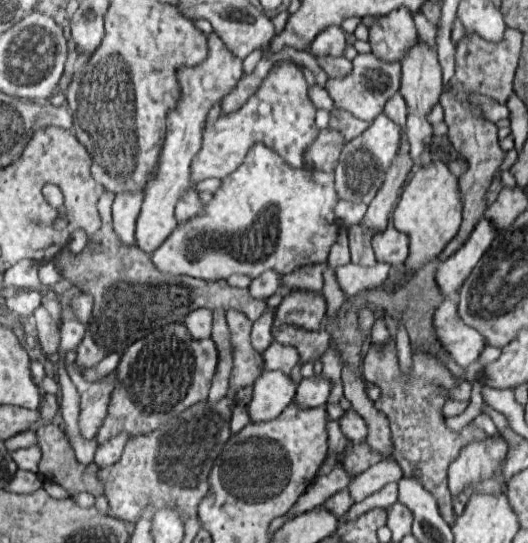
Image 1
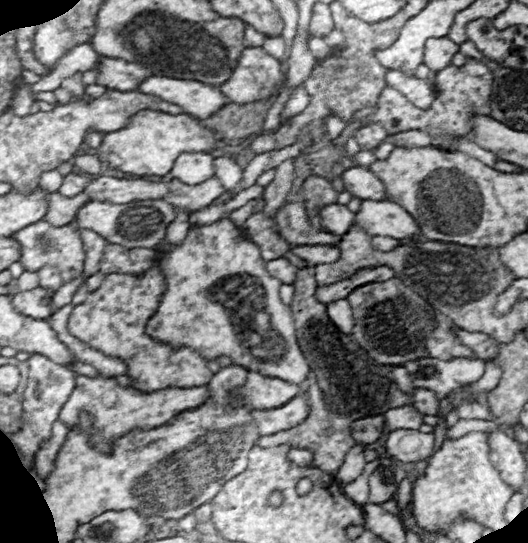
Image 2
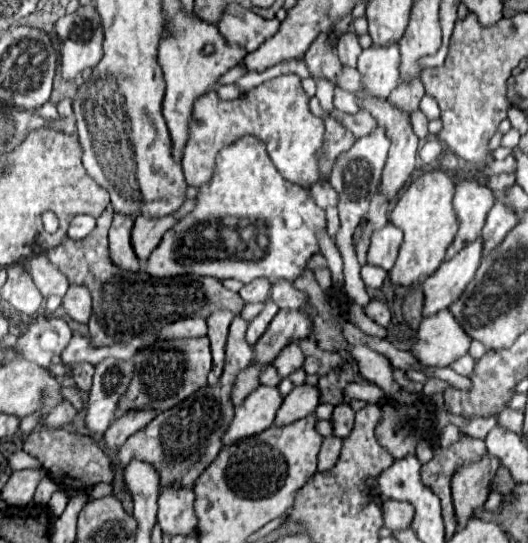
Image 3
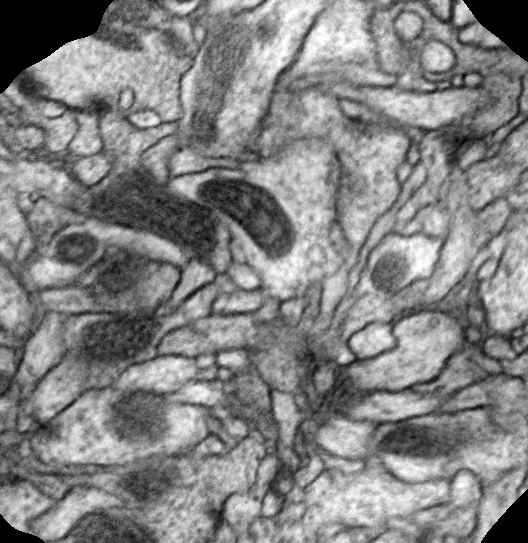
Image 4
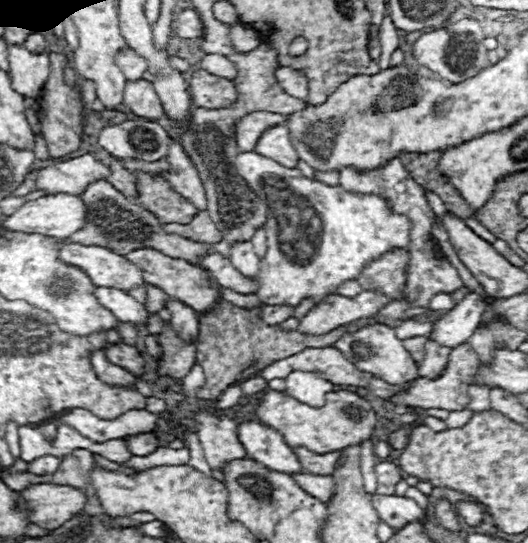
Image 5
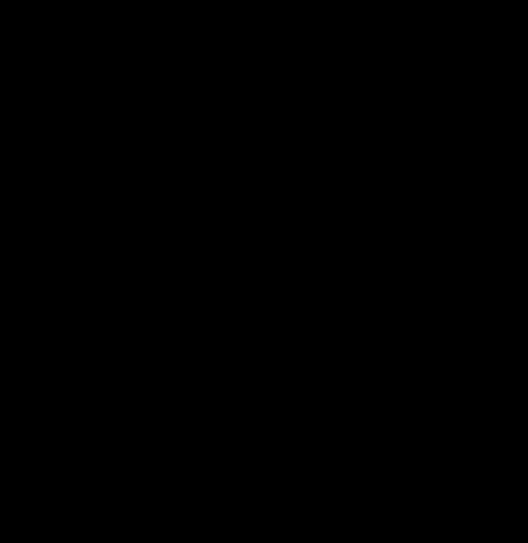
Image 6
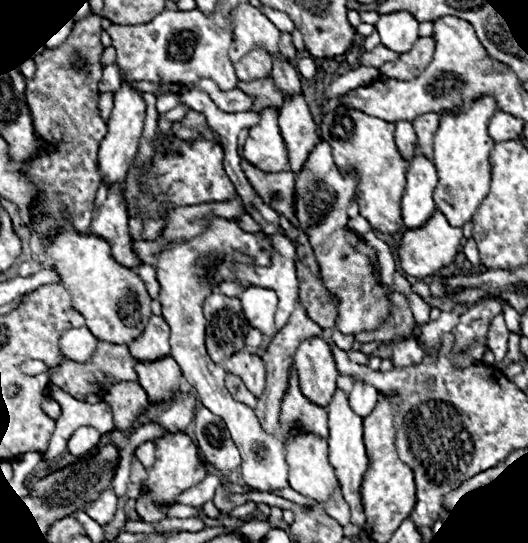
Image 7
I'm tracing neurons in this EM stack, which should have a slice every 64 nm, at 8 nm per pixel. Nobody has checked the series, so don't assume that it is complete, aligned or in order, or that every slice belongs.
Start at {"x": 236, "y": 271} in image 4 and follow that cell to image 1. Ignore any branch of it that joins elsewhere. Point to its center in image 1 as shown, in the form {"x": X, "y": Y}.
{"x": 263, "y": 288}

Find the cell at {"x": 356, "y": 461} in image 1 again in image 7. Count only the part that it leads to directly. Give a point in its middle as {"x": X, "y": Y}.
{"x": 451, "y": 425}

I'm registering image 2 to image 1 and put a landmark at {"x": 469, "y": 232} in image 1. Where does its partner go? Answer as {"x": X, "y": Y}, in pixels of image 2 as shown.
{"x": 148, "y": 98}

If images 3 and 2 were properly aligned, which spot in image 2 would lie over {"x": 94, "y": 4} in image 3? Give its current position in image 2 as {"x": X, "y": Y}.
{"x": 84, "y": 532}

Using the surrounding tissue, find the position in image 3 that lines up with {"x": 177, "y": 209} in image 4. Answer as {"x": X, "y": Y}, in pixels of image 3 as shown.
{"x": 167, "y": 293}

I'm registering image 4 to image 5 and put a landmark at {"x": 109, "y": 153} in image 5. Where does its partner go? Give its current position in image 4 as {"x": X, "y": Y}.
{"x": 62, "y": 288}

